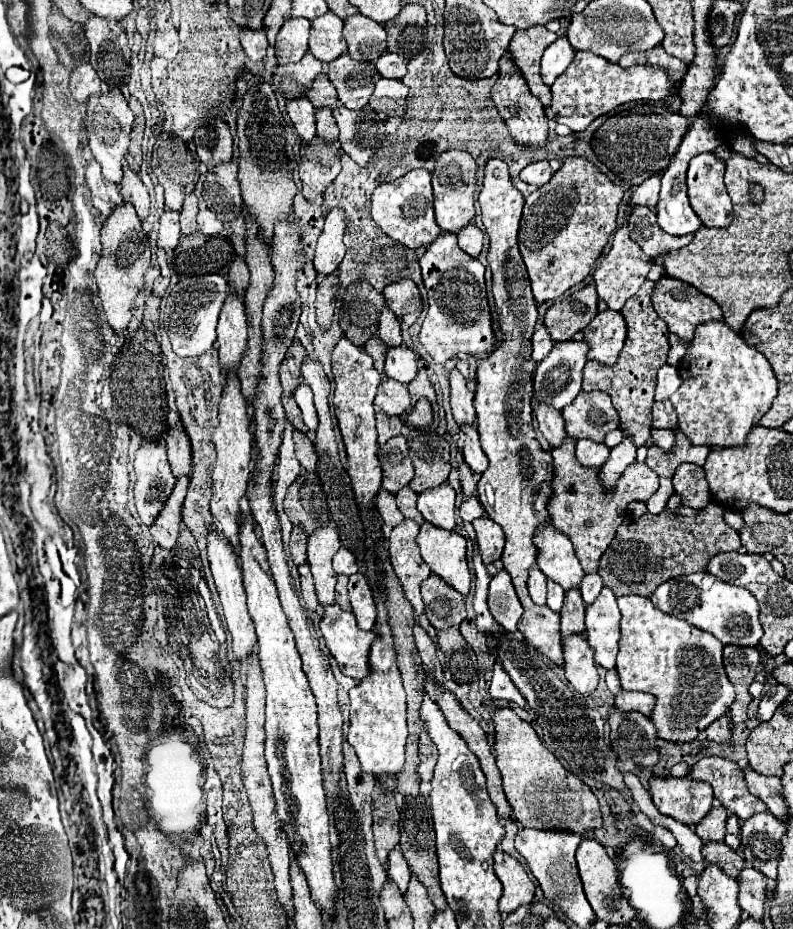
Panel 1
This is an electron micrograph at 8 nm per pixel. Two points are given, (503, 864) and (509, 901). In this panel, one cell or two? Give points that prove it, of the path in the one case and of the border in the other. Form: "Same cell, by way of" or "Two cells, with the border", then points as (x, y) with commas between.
Same cell, by way of (512, 883)

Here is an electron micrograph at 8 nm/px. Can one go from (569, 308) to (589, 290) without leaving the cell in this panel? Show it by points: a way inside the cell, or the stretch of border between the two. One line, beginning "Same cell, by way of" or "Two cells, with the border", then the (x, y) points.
Same cell, by way of (567, 307)

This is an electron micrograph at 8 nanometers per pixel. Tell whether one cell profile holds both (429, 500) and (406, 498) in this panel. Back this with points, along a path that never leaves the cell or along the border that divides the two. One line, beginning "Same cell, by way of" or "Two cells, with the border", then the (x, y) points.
Two cells, with the border (418, 494), (417, 508), (418, 511), (420, 511), (420, 513), (422, 514), (422, 517), (424, 517), (425, 522)

